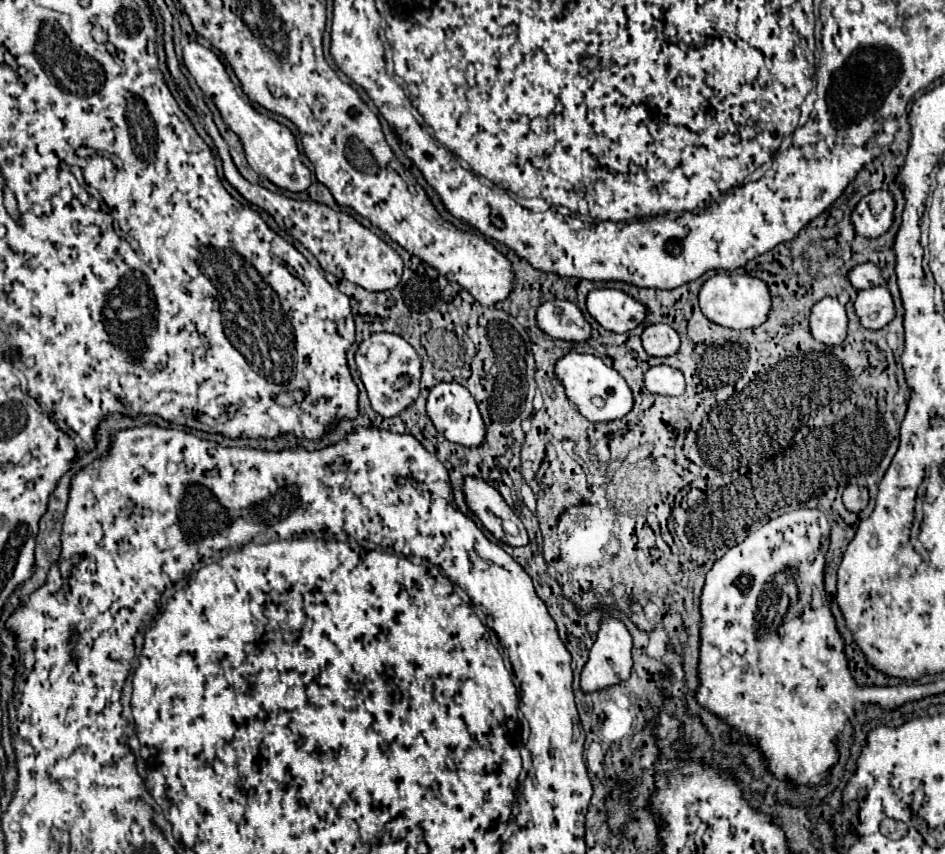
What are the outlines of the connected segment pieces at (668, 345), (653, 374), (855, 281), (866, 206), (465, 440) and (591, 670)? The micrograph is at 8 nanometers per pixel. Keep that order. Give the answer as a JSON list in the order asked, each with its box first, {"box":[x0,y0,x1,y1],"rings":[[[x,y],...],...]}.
[{"box":[642,324,680,356],"rings":[[[650,324],[642,332],[642,346],[650,356],[672,356],[680,348],[680,338],[668,324]]]},{"box":[644,366,684,396],"rings":[[[652,366],[644,374],[644,386],[652,394],[680,396],[684,392],[684,376],[680,370],[670,366]]]},{"box":[848,262,882,290],"rings":[[[872,262],[854,266],[852,272],[848,272],[848,280],[856,290],[866,290],[866,288],[874,288],[874,286],[882,284],[880,268],[876,264],[872,264]]]},{"box":[852,190,894,238],"rings":[[[874,190],[866,194],[852,212],[852,226],[860,236],[878,238],[890,224],[894,214],[894,198],[886,190]]]},{"box":[426,382,486,448],"rings":[[[440,382],[440,384],[436,384],[428,394],[426,410],[428,410],[428,416],[434,422],[436,430],[444,438],[448,438],[450,442],[462,444],[466,448],[474,448],[474,446],[480,446],[484,442],[486,428],[484,428],[482,416],[478,412],[476,400],[462,384],[458,384],[458,382]]]},{"box":[580,616,632,692],"rings":[[[604,616],[598,638],[596,638],[594,646],[590,648],[588,662],[582,668],[582,676],[580,676],[582,692],[596,692],[596,690],[614,686],[622,680],[628,680],[630,670],[632,670],[632,654],[630,652],[632,652],[632,636],[628,634],[626,626],[620,620]]]}]

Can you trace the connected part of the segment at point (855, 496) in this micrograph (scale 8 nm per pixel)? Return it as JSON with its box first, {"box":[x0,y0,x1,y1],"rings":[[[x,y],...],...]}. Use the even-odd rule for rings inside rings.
{"box":[842,484,868,512],"rings":[[[850,484],[846,490],[844,490],[844,496],[842,496],[842,502],[844,506],[850,510],[850,512],[860,512],[868,506],[868,490],[864,486],[856,486],[856,484]]]}

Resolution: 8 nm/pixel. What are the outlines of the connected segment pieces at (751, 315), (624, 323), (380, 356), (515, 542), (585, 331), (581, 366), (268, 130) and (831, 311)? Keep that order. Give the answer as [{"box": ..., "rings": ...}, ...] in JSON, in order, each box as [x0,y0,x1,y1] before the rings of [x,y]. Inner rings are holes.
[{"box":[700,272,770,328],"rings":[[[720,272],[704,282],[700,288],[700,310],[702,314],[720,326],[726,328],[754,328],[760,326],[770,312],[770,294],[768,286],[754,278],[754,276],[742,276],[742,274],[726,274]]]},{"box":[586,288,646,334],"rings":[[[612,288],[590,290],[586,296],[586,310],[602,328],[618,334],[636,328],[646,316],[646,306]]]},{"box":[356,332,420,416],"rings":[[[378,332],[364,340],[356,352],[356,366],[366,386],[372,408],[380,416],[396,416],[414,404],[420,392],[420,356],[398,334]]]},{"box":[464,476,528,546],"rings":[[[466,476],[464,496],[468,508],[480,518],[482,526],[500,542],[510,546],[526,546],[528,534],[520,518],[506,504],[502,494],[484,478]]]},{"box":[536,300,590,342],"rings":[[[568,300],[544,302],[536,312],[536,320],[538,328],[550,338],[572,340],[572,342],[582,342],[590,338],[590,324],[584,320],[578,306]]]},{"box":[554,352,634,422],"rings":[[[568,352],[554,364],[554,372],[556,372],[556,378],[560,380],[568,400],[590,422],[610,422],[616,418],[624,418],[632,410],[634,398],[632,398],[632,390],[628,388],[626,380],[616,370],[608,368],[594,354]]]},{"box":[184,42,310,192],"rings":[[[190,42],[184,46],[184,64],[186,64],[188,72],[194,76],[200,90],[204,94],[212,94],[212,100],[222,114],[222,120],[242,140],[250,168],[254,168],[256,172],[262,172],[278,188],[284,188],[290,192],[304,192],[310,186],[310,170],[300,160],[300,152],[296,148],[294,134],[284,124],[278,124],[276,120],[256,112],[248,102],[244,102],[238,96],[224,64],[218,60],[218,56],[212,50],[204,48],[198,42]]]},{"box":[810,298,846,344],"rings":[[[822,298],[812,306],[810,314],[810,332],[822,344],[842,344],[846,338],[846,310],[836,298]]]}]

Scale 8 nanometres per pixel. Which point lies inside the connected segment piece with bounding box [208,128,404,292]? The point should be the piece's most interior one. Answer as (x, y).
(345, 248)

